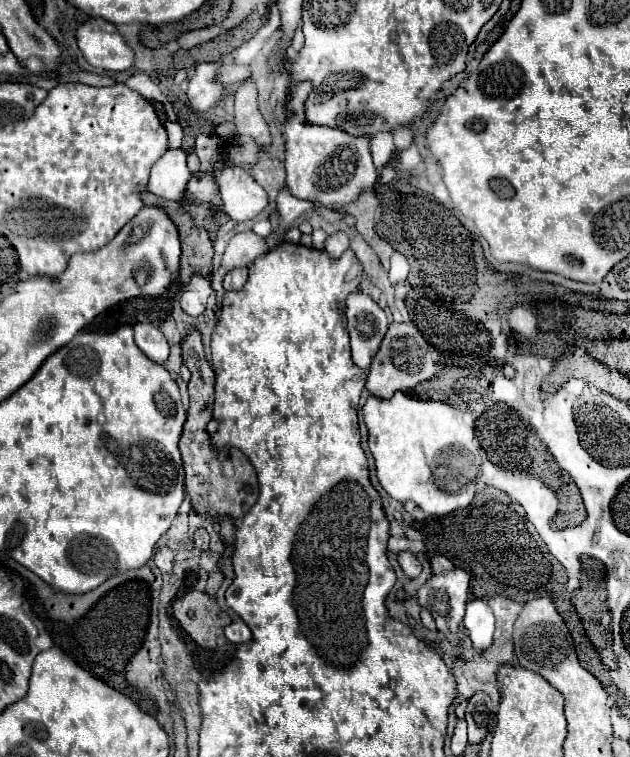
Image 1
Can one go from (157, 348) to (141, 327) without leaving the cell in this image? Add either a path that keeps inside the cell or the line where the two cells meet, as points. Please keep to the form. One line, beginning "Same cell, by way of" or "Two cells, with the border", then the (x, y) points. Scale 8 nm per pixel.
Same cell, by way of (144, 345)

